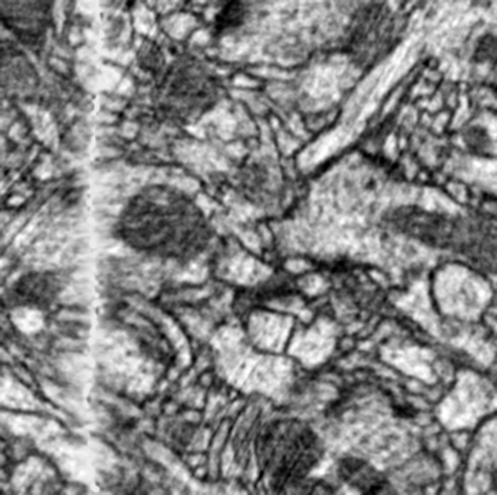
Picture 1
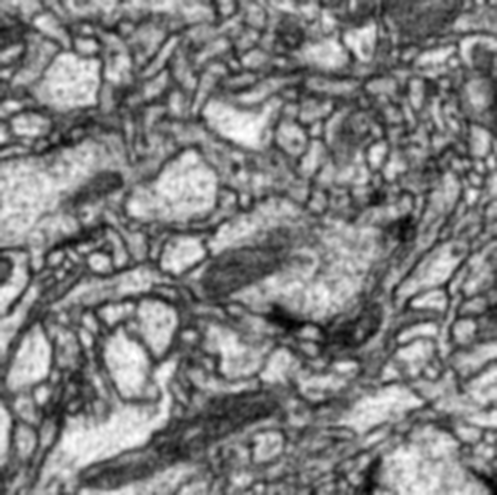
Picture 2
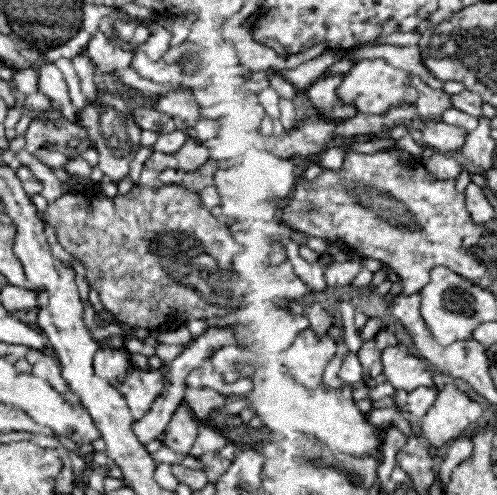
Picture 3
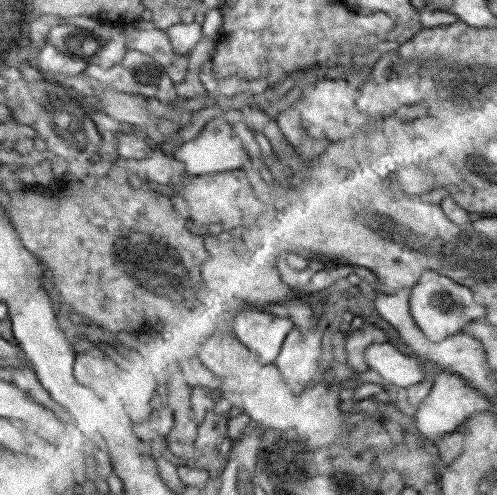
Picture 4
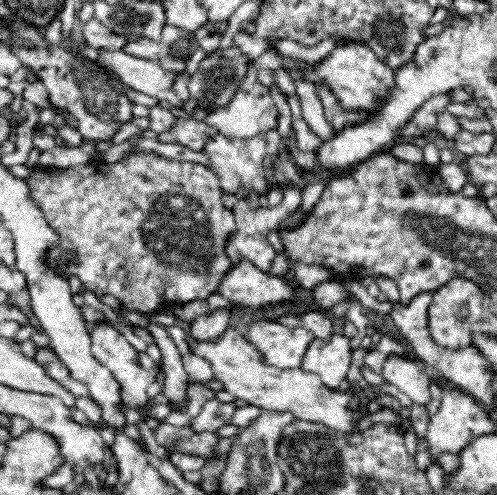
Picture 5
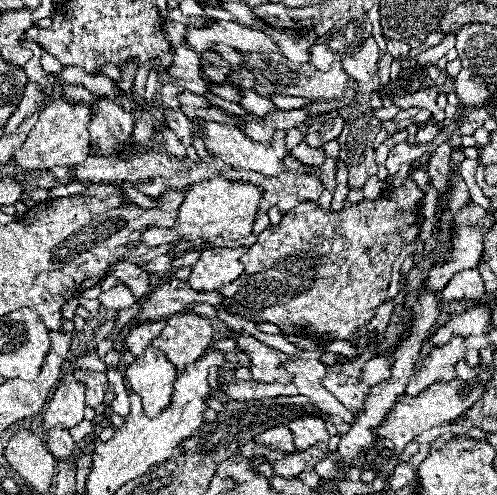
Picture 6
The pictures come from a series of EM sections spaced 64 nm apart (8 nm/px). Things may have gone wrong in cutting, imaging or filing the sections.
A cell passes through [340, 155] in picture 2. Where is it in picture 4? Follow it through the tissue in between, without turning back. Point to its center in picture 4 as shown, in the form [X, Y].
[43, 105]

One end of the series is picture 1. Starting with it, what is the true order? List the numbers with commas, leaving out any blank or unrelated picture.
1, 5, 4, 3, 6, 2

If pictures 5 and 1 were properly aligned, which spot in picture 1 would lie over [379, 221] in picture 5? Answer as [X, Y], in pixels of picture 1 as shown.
[351, 214]

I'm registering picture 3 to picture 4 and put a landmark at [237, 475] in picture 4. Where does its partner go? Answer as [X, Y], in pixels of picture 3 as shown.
[241, 478]

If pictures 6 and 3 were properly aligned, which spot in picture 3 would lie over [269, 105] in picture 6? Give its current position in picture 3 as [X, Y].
[200, 95]

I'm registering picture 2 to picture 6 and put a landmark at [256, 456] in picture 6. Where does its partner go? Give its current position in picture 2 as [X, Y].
[218, 464]

